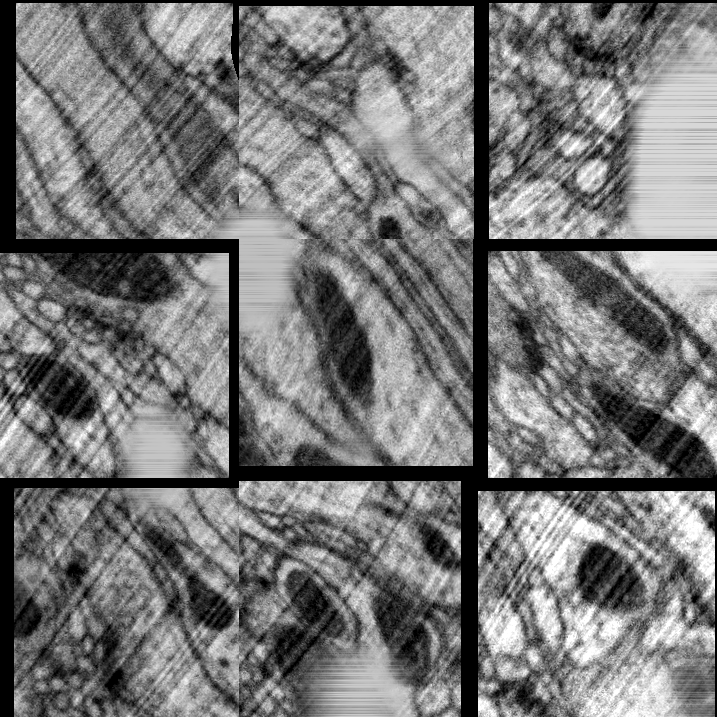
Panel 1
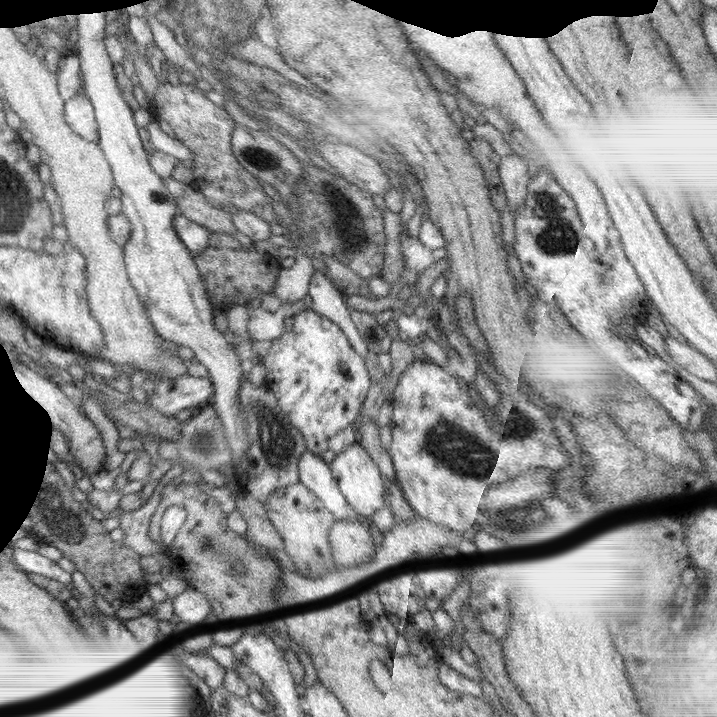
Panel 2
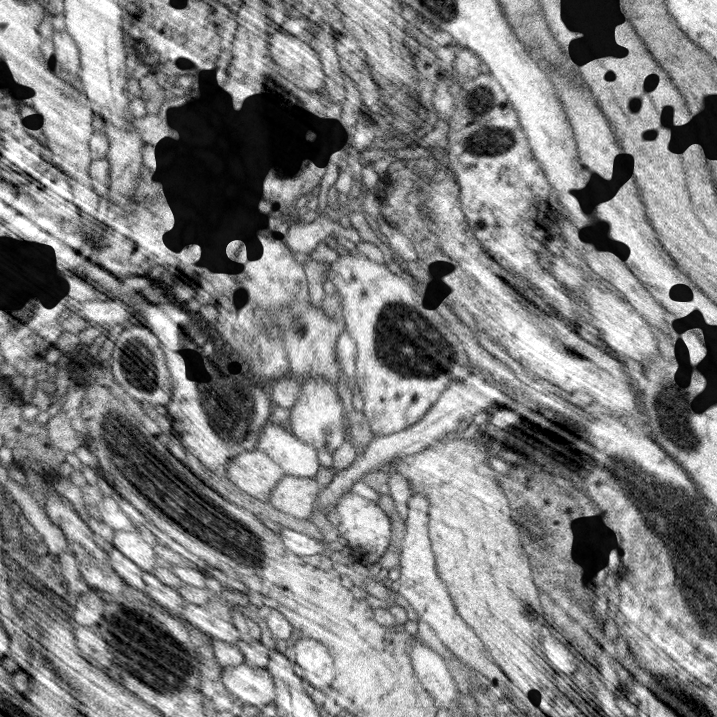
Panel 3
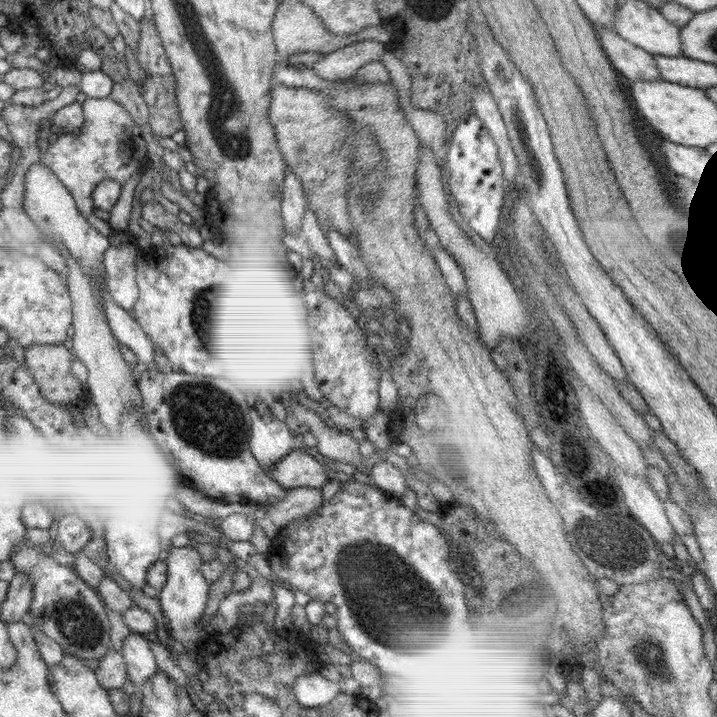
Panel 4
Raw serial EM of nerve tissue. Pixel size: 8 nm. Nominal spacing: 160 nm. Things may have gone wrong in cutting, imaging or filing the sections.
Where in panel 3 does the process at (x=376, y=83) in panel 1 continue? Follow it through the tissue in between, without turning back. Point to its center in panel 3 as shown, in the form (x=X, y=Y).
(x=418, y=580)

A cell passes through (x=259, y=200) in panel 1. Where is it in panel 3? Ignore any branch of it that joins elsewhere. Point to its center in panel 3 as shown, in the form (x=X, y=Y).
(x=317, y=664)

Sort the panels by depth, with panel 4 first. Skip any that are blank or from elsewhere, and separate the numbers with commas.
4, 2, 3, 1

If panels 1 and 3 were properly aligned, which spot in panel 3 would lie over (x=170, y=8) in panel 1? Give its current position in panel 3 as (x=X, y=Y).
(x=710, y=0)

